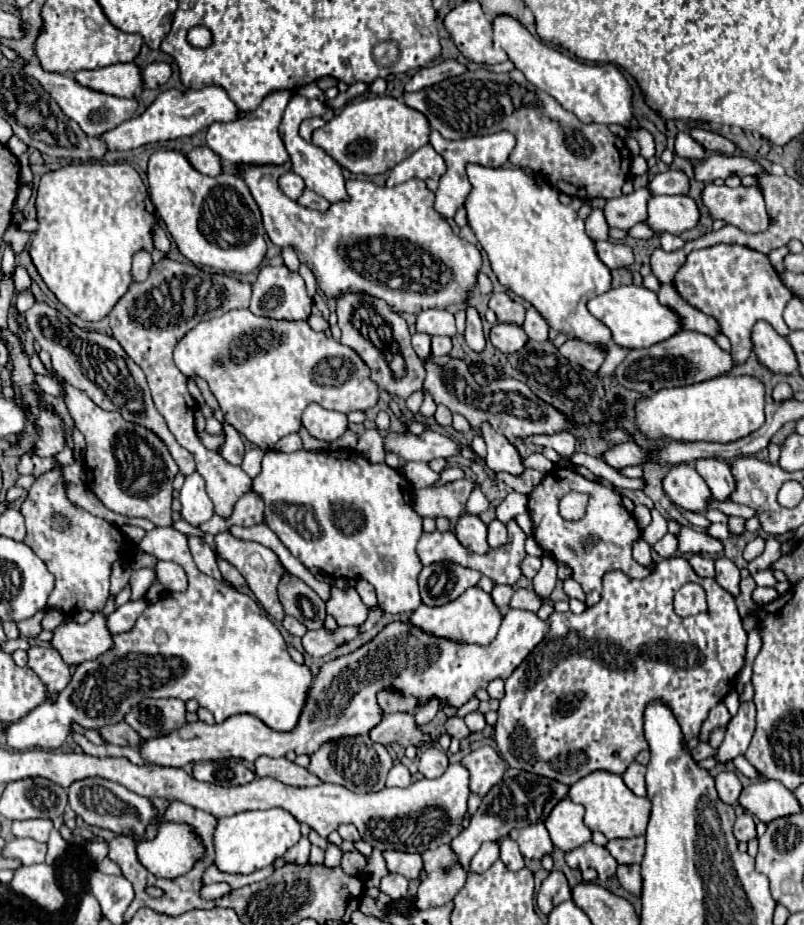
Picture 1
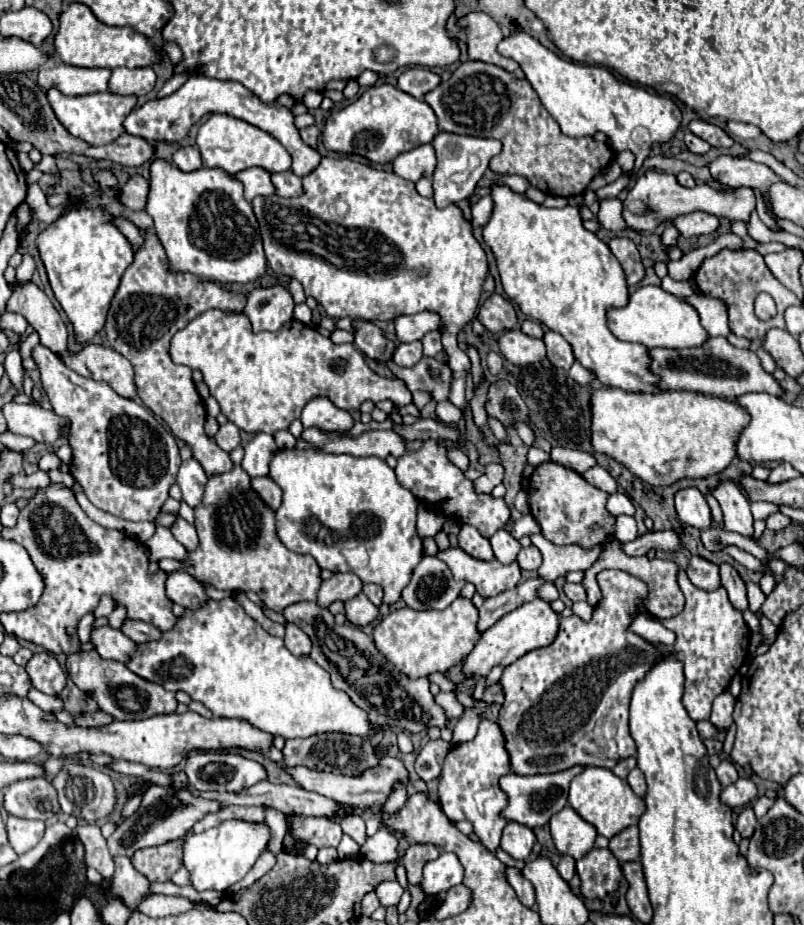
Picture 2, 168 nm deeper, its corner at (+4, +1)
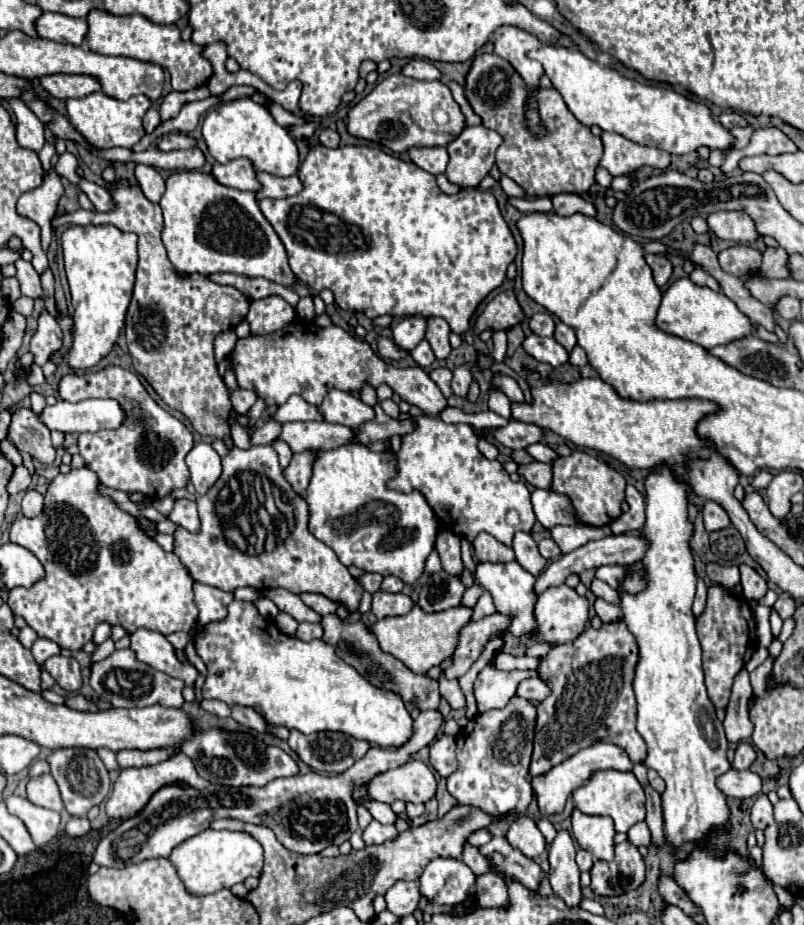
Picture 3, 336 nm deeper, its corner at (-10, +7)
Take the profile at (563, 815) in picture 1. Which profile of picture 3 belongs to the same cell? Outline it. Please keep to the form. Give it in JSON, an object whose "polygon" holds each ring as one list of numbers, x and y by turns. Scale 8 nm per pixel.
{"polygon":[[578,809,572,813,572,835,584,851,590,851,602,861,614,857,614,823,610,817,586,815]]}

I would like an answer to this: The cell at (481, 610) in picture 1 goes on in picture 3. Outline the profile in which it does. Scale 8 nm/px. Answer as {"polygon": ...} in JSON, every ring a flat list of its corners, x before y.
{"polygon":[[418,605,412,607,410,613,400,617,384,617,376,625,372,625,372,633,376,635,380,647,400,659,412,673,428,673,432,667,450,659,458,645,458,635,464,625,472,621,472,607,450,607,446,611,426,613]]}

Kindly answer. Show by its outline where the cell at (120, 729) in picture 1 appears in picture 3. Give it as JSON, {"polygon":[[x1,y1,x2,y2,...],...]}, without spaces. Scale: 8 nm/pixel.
{"polygon":[[74,695,74,697,68,697,66,699,66,705,70,707,70,709,76,709,76,711,100,711,100,707,98,705,94,705,92,701,88,701,84,695]]}

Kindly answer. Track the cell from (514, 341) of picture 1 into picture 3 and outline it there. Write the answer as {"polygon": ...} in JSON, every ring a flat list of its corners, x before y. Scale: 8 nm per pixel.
{"polygon":[[528,335,522,343,528,355,532,355,540,363,548,363,552,367,560,367,562,363,568,361,566,349,556,343,554,337,540,337,540,335]]}

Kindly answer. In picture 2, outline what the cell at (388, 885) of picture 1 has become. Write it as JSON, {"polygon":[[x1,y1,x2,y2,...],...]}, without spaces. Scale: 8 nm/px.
{"polygon":[[384,881,384,883,380,883,378,889,376,889,376,895,378,895,382,907,398,905,402,893,404,893,404,889,402,889,402,885,400,885,398,881]]}

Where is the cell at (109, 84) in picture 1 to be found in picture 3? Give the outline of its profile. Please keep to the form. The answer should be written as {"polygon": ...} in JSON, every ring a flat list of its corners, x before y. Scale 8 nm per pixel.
{"polygon":[[64,73,40,77,40,83,52,97,58,97,58,99,86,97,86,95,90,95,90,93,94,93,102,87,98,77,92,77,92,75,64,75]]}

